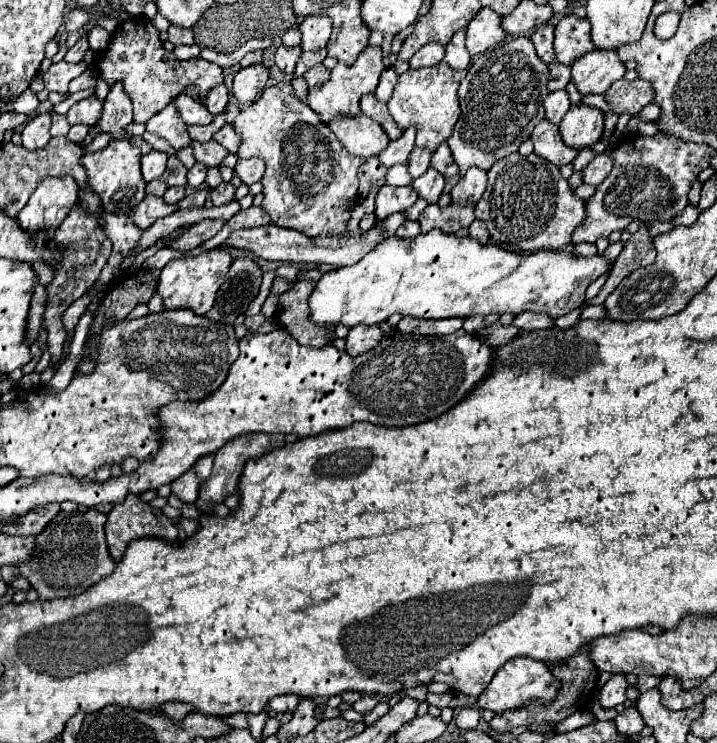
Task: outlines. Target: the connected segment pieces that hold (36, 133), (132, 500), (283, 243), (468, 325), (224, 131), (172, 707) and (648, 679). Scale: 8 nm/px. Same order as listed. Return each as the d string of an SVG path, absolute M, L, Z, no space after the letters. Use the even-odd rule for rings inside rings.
M44 112L44 114L38 114L36 118L32 118L22 132L22 146L28 150L44 148L50 140L50 126L52 126L50 112Z
M126 496L122 504L116 504L108 514L106 542L114 562L120 562L128 544L136 538L164 538L166 542L178 542L178 530L170 518L164 518L160 510L154 510L138 496Z
M380 222L366 236L326 236L316 240L308 240L306 236L300 236L300 232L292 232L288 228L276 228L274 224L268 224L260 228L232 232L230 238L220 248L228 246L236 250L250 250L252 254L272 262L320 262L320 264L330 264L334 268L340 268L340 266L352 266L358 260L362 260L362 256L370 248L374 248L378 240L380 240Z
M470 316L470 318L464 320L464 330L466 330L468 334L478 334L484 326L486 326L486 324L484 324L484 318L482 318L482 316Z
M230 124L222 126L220 132L216 132L214 140L216 140L218 144L222 144L224 148L228 148L228 152L232 152L232 154L236 154L236 150L238 150L238 146L240 146L240 136L236 136L236 132L232 130Z
M164 702L160 706L160 710L164 710L172 720L182 720L184 714L188 714L190 710L194 710L192 704L184 704L184 702Z
M644 675L639 676L636 684L636 688L642 693L651 688L657 687L661 682L661 677Z

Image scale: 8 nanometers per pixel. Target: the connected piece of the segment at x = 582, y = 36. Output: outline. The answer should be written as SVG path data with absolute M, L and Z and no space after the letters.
M574 14L564 16L556 24L554 52L562 64L574 64L576 58L594 50L594 42L590 38L590 22L582 20Z

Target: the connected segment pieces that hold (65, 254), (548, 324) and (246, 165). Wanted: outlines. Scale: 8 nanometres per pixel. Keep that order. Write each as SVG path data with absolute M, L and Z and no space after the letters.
M78 204L68 212L66 220L56 230L54 242L62 250L62 260L54 268L54 282L48 286L50 300L48 300L48 306L46 306L44 322L46 322L46 330L48 330L48 352L52 356L50 366L58 368L62 364L64 340L66 340L66 328L62 324L62 314L74 300L78 300L98 280L102 268L108 262L112 242L104 236L102 228L98 224L98 218L94 214L90 214L88 210L84 210L82 206L78 206Z
M522 312L514 318L514 326L524 332L534 332L554 328L554 320L550 320L550 316L544 316L542 312Z
M248 158L248 160L238 160L234 172L240 176L240 180L246 186L252 186L254 182L260 182L264 176L264 160L262 158Z

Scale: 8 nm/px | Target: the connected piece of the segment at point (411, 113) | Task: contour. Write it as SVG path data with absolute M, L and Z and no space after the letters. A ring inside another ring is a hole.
M440 62L438 66L432 66L432 68L420 68L420 70L410 68L404 74L400 74L394 94L388 100L388 108L392 118L396 120L396 124L400 124L402 130L406 130L408 124L416 124L418 128L416 146L424 146L434 152L440 142L450 138L454 124L460 116L458 86L464 76L466 76L466 70L454 70L446 62Z

